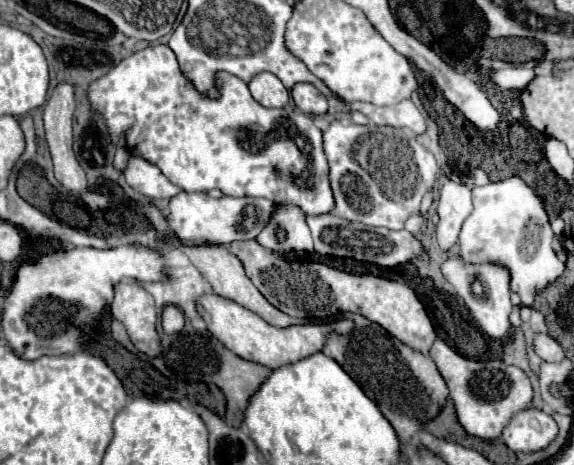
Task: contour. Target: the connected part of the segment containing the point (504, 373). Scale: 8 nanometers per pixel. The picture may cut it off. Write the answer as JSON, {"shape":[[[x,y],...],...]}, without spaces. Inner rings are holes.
{"shape":[[[442,339],[434,341],[430,357],[450,389],[450,399],[456,405],[458,421],[468,431],[468,435],[488,441],[498,439],[502,435],[502,429],[512,421],[512,415],[532,407],[534,389],[528,375],[520,367],[510,367],[498,359],[494,361],[466,359],[458,355],[454,349],[450,349]]]}

